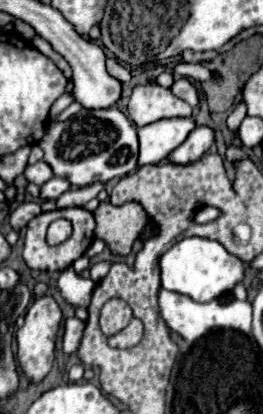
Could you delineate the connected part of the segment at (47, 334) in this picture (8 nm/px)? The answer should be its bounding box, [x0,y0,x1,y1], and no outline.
[16,309,60,383]

